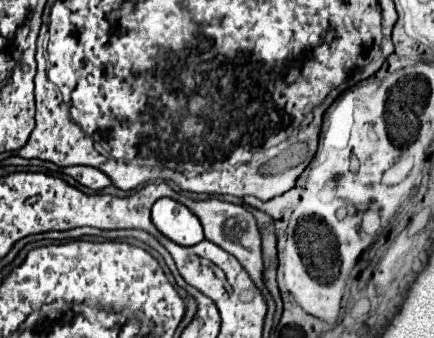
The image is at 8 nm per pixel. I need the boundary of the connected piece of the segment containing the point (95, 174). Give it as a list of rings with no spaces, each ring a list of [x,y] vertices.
[[[67,167],[67,169],[61,169],[61,173],[77,179],[81,185],[93,189],[93,191],[99,191],[99,189],[105,189],[107,185],[111,185],[109,179],[105,179],[105,175],[99,171],[99,169],[89,169],[89,167]]]

